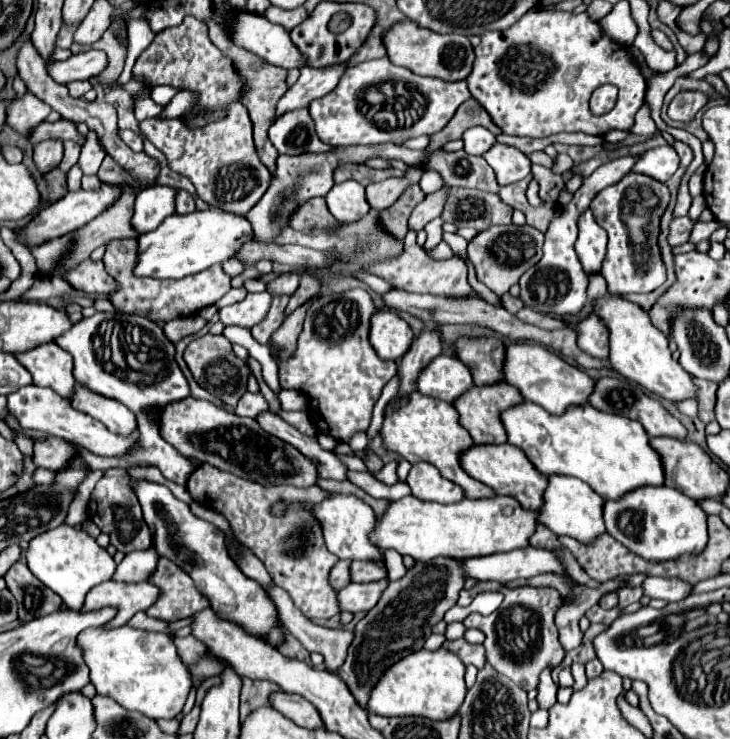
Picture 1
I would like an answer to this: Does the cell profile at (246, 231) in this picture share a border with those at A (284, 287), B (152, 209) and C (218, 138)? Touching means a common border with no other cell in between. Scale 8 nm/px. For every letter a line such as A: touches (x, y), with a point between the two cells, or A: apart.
A: apart
B: touches (158, 226)
C: touches (234, 213)

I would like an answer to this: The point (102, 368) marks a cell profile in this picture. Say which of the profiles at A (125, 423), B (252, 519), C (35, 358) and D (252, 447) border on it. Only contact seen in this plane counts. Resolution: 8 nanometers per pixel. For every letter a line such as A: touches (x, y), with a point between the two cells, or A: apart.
A: touches (114, 399)
B: touches (188, 475)
C: touches (72, 360)
D: touches (160, 427)

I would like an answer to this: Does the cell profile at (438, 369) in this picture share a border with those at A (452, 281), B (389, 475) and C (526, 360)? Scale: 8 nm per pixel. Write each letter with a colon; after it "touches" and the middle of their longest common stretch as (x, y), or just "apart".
A: apart
B: apart
C: apart

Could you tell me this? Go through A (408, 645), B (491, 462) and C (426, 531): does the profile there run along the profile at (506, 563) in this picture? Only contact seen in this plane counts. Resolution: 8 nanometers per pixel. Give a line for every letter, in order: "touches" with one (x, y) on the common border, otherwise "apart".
A: touches (462, 570)
B: apart
C: touches (496, 553)

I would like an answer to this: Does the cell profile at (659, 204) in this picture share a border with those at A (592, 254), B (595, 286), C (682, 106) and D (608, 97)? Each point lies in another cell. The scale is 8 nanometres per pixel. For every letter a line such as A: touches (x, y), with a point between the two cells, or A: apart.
A: touches (606, 235)
B: touches (604, 279)
C: apart
D: apart

